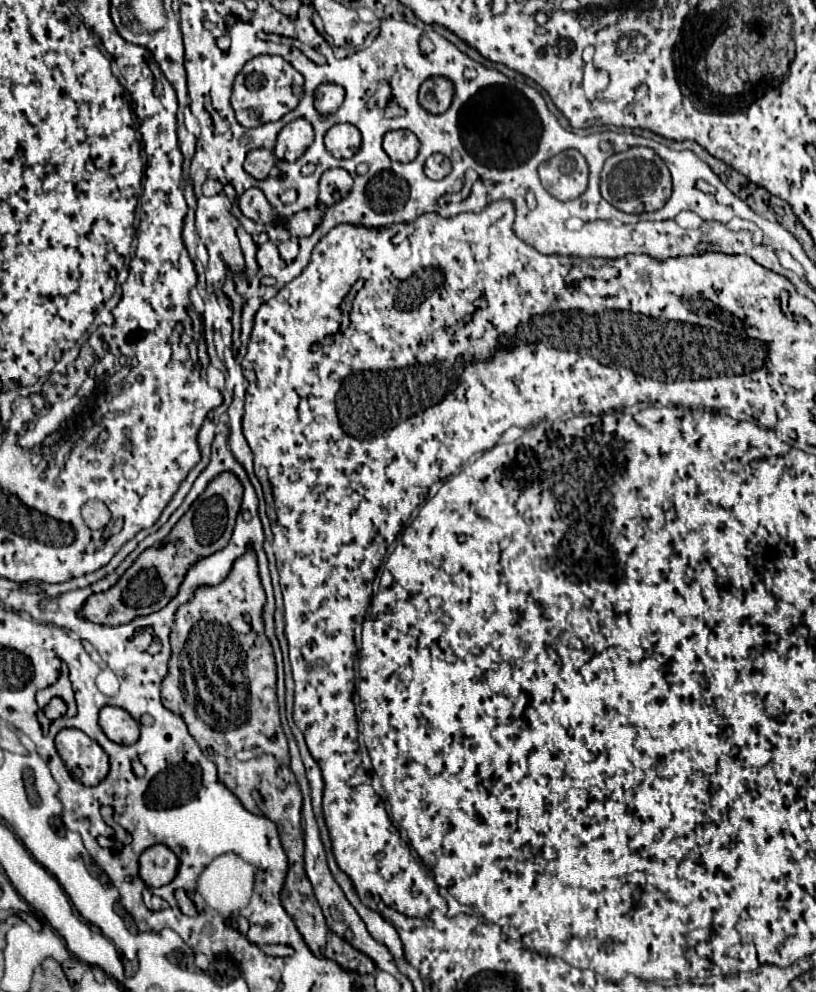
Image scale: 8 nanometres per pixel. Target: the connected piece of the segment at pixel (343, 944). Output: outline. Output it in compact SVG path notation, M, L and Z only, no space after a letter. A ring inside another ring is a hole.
M249 545L247 551L233 563L233 569L215 587L201 585L195 589L193 597L179 605L175 611L175 623L171 629L171 659L169 673L161 683L161 701L169 711L175 711L189 727L189 733L199 743L201 751L217 765L219 781L241 801L241 805L255 813L269 817L277 829L281 831L281 843L289 857L289 873L285 879L285 887L281 893L281 903L285 911L295 921L299 933L305 943L317 957L327 957L335 961L345 971L353 971L359 975L375 973L373 961L361 951L353 949L347 941L337 937L323 919L321 907L313 895L311 881L303 869L303 829L301 829L301 789L299 783L289 769L289 747L287 737L281 729L279 705L277 705L277 671L275 671L275 655L273 647L265 635L263 623L263 607L265 607L265 591L257 571L257 555Z

